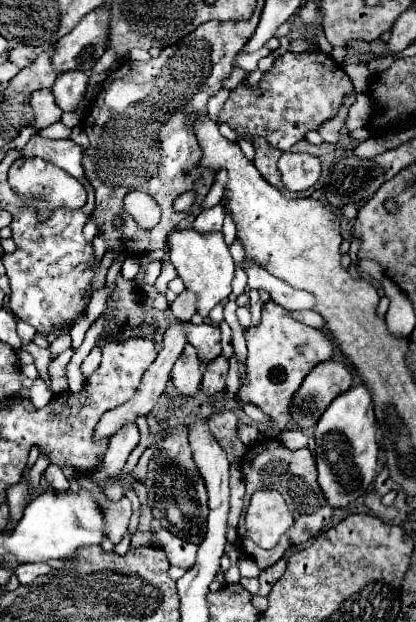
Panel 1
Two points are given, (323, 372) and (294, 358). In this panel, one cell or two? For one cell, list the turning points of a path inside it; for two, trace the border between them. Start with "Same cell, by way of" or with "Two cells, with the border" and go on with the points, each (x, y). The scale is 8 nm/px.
Two cells, with the border (293, 425), (289, 408), (294, 393), (298, 391), (303, 378), (318, 363), (331, 360)

